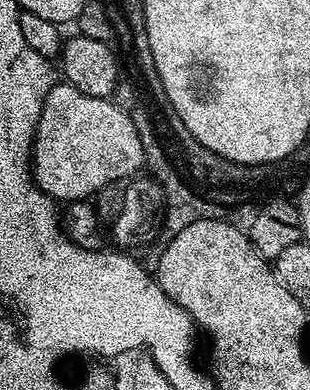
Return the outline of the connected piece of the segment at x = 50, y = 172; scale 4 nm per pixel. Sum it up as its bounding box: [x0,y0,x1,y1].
[31,83,144,203]

